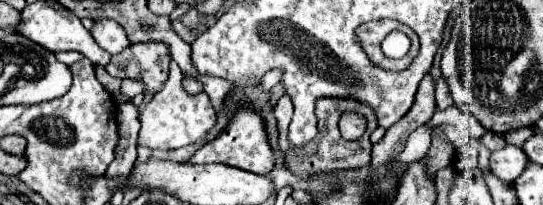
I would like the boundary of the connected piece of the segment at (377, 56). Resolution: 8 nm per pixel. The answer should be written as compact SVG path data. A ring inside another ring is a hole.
M376 20L376 22L366 22L358 28L358 38L368 54L368 58L376 64L376 66L382 66L386 70L404 70L406 66L410 66L412 58L418 54L418 36L412 28L408 28L406 24L402 22L396 22L396 20ZM392 30L402 30L410 40L412 40L412 46L408 50L408 54L400 60L392 60L392 58L386 58L384 52L380 50L380 42L384 40L384 36L388 36Z

